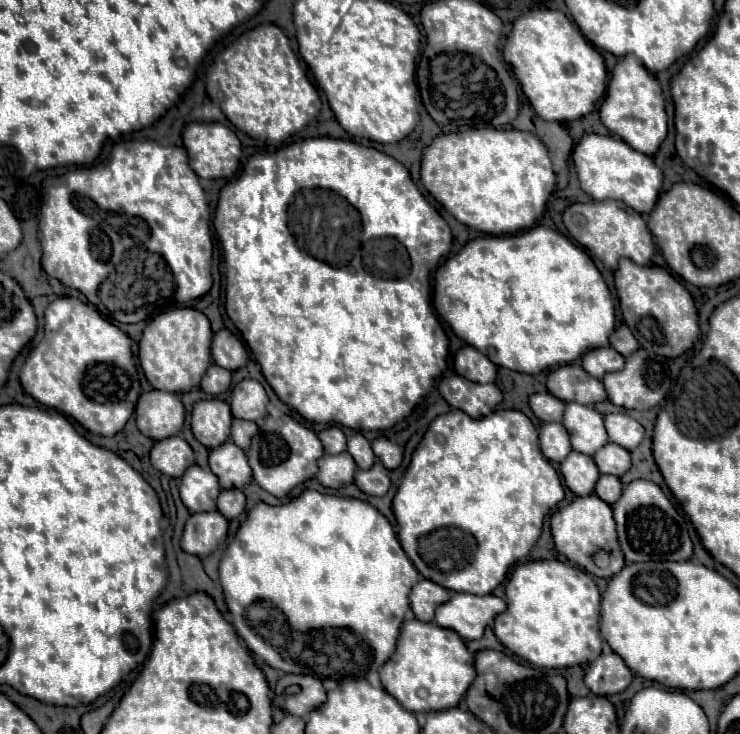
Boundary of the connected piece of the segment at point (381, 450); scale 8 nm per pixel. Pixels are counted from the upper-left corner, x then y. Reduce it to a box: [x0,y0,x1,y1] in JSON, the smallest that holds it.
[372,437,402,469]

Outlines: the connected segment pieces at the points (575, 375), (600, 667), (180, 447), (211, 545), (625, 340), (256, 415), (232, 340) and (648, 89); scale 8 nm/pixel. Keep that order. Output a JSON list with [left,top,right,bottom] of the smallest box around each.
[[546,365,606,405],[584,653,634,695],[150,437,194,477],[182,511,228,557],[610,325,638,357],[230,379,268,421],[212,329,248,371],[600,53,668,155]]

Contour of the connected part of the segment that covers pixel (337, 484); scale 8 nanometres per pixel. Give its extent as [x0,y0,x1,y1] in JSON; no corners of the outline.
[316,451,356,489]

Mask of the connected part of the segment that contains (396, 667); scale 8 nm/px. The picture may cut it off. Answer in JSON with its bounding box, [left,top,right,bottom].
[380,619,474,713]

